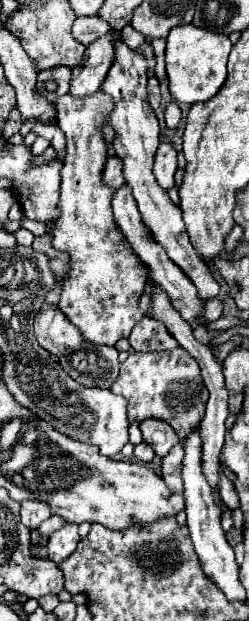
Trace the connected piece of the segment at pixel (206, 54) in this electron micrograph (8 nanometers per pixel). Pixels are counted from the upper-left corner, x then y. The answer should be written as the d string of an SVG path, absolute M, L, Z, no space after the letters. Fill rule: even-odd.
M192 23L178 25L166 39L166 73L170 79L170 93L178 103L198 103L212 99L226 81L226 61L230 55L230 39L226 35L210 33Z

